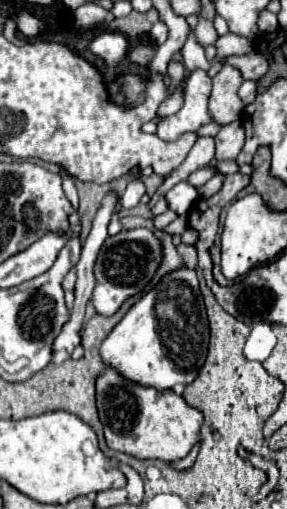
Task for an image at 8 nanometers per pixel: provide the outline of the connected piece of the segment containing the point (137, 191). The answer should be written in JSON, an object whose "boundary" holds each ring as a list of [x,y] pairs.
{"boundary":[[[140,178],[130,180],[128,186],[126,186],[126,190],[124,190],[124,194],[122,194],[122,198],[120,198],[122,208],[134,208],[134,206],[140,202],[140,198],[142,198],[144,194],[146,194],[144,182],[142,182]]]}

